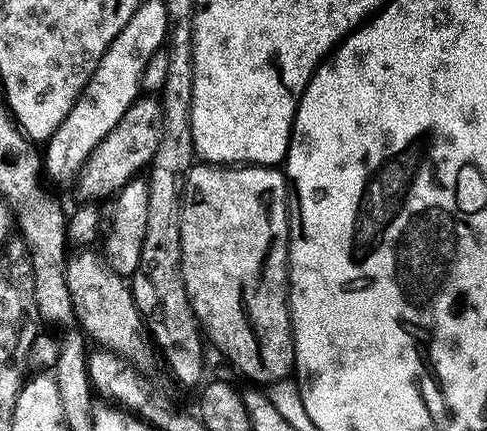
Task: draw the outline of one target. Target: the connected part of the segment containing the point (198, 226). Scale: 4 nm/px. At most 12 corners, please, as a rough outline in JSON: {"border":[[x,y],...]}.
{"border":[[195,165],[182,275],[251,383],[295,373],[292,187]]}

